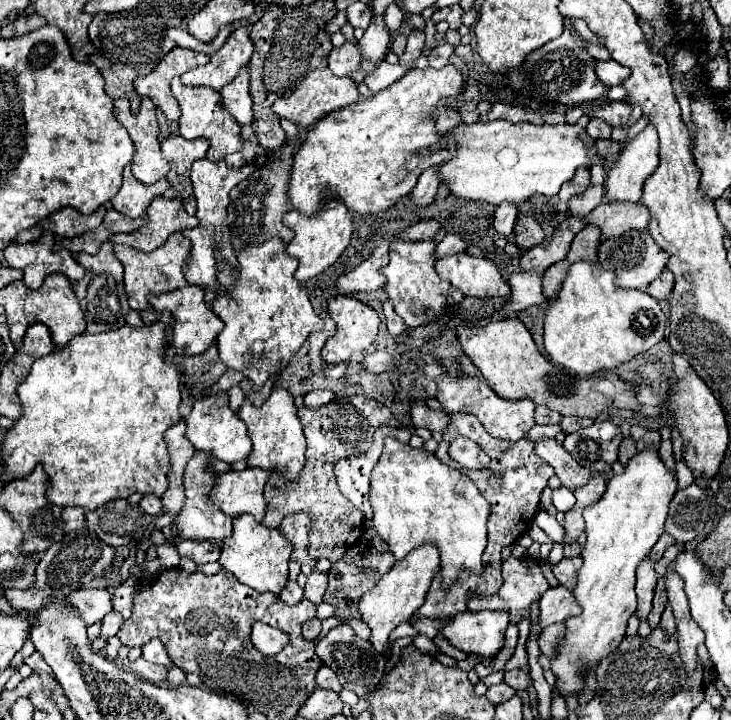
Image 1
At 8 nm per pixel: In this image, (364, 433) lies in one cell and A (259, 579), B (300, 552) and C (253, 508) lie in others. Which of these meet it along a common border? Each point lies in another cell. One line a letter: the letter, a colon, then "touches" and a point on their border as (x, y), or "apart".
A: touches (268, 527)
B: touches (308, 533)
C: touches (264, 497)

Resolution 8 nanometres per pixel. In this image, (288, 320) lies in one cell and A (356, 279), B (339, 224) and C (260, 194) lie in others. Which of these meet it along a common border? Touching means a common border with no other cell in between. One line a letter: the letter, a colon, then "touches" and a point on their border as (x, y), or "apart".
A: apart
B: touches (297, 265)
C: touches (263, 241)

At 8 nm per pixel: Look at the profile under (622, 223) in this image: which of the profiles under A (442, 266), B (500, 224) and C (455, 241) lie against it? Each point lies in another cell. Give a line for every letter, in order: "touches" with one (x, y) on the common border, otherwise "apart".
A: apart
B: apart
C: apart

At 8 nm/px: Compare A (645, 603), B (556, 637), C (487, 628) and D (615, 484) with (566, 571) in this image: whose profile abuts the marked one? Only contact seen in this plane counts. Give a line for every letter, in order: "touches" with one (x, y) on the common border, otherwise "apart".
A: apart
B: apart
C: apart
D: touches (577, 572)

